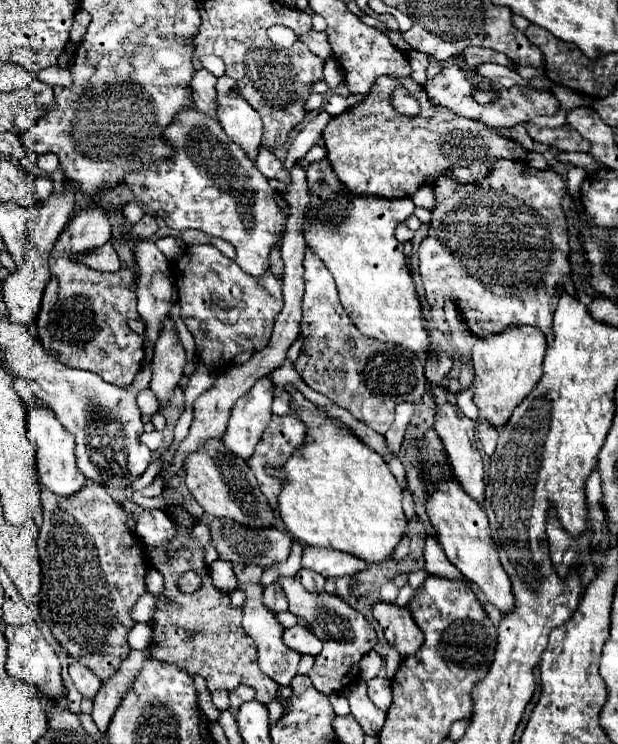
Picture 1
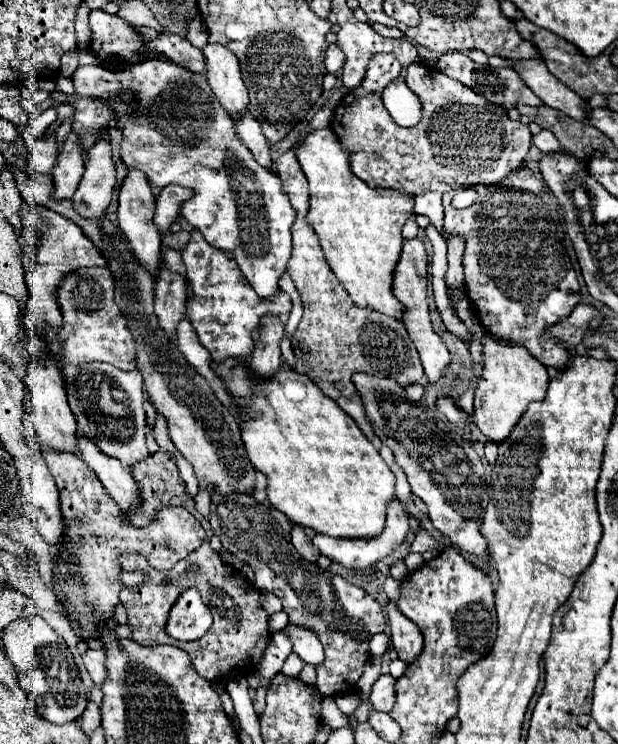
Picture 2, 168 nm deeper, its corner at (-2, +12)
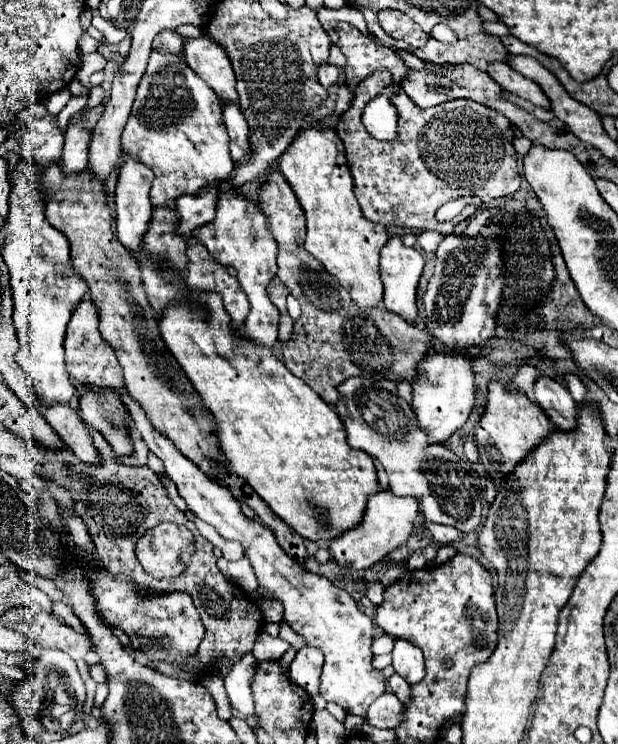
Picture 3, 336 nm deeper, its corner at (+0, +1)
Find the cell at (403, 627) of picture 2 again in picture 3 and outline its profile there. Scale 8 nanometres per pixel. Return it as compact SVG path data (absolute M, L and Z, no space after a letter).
M398 639L394 645L394 651L392 651L392 657L394 657L392 665L394 665L396 673L400 677L404 677L408 685L414 685L424 679L424 673L426 673L424 671L424 657L418 647L414 647L408 641Z

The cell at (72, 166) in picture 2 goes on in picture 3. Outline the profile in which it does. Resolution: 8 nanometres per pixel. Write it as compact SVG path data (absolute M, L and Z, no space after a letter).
M96 105L94 109L88 109L82 113L78 123L68 123L66 129L66 143L64 143L64 151L62 151L62 171L66 175L72 173L80 173L86 171L88 167L88 145L90 145L90 133L94 129L94 125L98 123L98 119L102 117L104 105Z

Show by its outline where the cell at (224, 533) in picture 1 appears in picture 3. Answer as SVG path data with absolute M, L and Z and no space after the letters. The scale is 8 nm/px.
M120 391L120 399L128 407L128 413L136 429L142 433L142 439L146 441L148 449L162 459L168 477L176 483L178 493L188 503L190 511L196 513L196 517L200 517L208 525L212 525L222 537L242 543L244 557L250 559L258 575L260 597L264 593L270 593L276 599L280 599L284 603L284 619L290 623L290 627L298 635L302 635L310 647L318 647L324 653L326 661L320 677L320 695L326 701L332 701L346 709L346 713L364 717L370 703L386 691L386 677L372 667L372 619L358 607L358 603L344 589L338 589L322 575L308 573L306 569L302 569L302 565L292 561L292 557L288 557L282 551L274 533L266 525L244 517L240 511L240 503L234 499L234 495L218 481L208 479L208 475L200 471L198 465L190 463L190 459L186 459L174 447L174 443L166 439L166 435L158 433L146 417L144 409L138 405L138 401L130 399L126 391Z

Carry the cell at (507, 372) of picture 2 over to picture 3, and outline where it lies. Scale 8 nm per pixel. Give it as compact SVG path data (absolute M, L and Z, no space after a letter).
M492 381L488 389L488 407L476 425L474 439L488 477L492 477L498 485L498 479L506 479L506 475L514 473L514 467L520 463L522 457L530 453L530 447L536 447L538 443L542 443L542 439L546 439L546 435L552 431L552 423L546 413L526 395L508 393L508 389L498 381Z

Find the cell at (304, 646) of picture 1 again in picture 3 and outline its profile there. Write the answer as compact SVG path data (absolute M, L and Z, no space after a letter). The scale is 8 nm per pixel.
M304 647L290 663L290 679L300 685L308 695L318 695L318 683L322 673L324 655L316 647Z

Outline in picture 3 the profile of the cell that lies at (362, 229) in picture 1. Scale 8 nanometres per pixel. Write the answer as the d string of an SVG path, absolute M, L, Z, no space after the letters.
M308 123L278 159L278 171L292 187L306 217L306 251L312 253L330 275L352 295L362 309L382 303L380 249L390 239L386 227L364 219L354 197L354 181L346 165L344 145L332 127Z

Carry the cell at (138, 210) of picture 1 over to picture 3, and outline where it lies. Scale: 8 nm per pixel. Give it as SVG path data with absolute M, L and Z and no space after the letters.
M128 155L122 157L122 167L120 167L118 185L116 185L116 233L118 233L118 239L124 243L124 247L130 251L140 249L142 237L148 231L148 223L152 219L154 207L148 197L152 179L154 179L154 173L144 163L138 163L138 159L130 159Z

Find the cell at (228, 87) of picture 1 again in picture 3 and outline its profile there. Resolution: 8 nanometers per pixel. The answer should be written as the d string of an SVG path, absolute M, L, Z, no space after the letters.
M206 33L200 37L188 37L184 39L184 61L216 91L216 95L222 101L236 103L236 83L234 83L234 69L230 67L228 55L214 43L214 39L208 39Z

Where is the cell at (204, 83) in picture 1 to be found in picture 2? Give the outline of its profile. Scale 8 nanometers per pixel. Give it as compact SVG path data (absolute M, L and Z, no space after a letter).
M160 34L148 46L160 50L164 56L168 56L168 60L172 60L174 64L178 62L182 68L188 68L190 72L206 74L206 64L204 64L202 52L198 48L194 48L188 40L180 38L178 34Z

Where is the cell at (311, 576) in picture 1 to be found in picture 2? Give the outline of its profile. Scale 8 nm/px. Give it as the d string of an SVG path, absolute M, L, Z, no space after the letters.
M294 526L294 528L292 528L292 544L294 544L294 548L298 550L298 554L300 554L306 562L314 564L314 562L318 560L320 552L314 548L312 540L304 534L304 530L302 530L300 526Z

